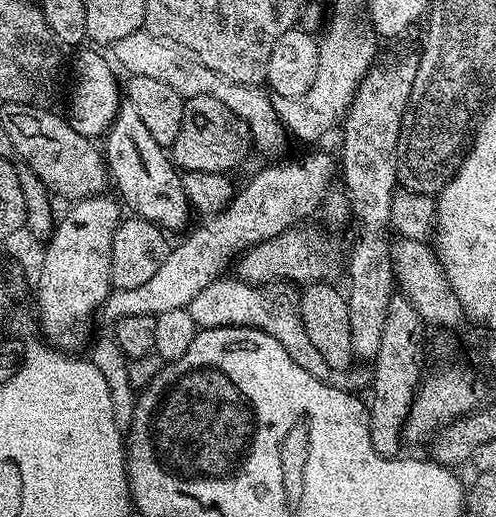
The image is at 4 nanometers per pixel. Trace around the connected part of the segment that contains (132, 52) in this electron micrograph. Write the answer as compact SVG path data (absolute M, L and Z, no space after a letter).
M139 29L131 33L128 37L120 37L120 41L112 44L114 51L113 62L119 67L122 66L126 73L139 75L140 77L153 77L156 81L164 81L171 89L176 89L186 99L191 99L197 95L207 95L216 97L216 101L224 101L240 121L244 121L250 130L250 138L253 146L258 147L270 157L278 157L286 147L288 132L286 126L273 108L273 101L269 94L262 92L263 88L249 83L233 83L230 79L220 77L220 73L212 73L192 49L184 49L176 41L168 41L164 37L156 37L151 31Z

